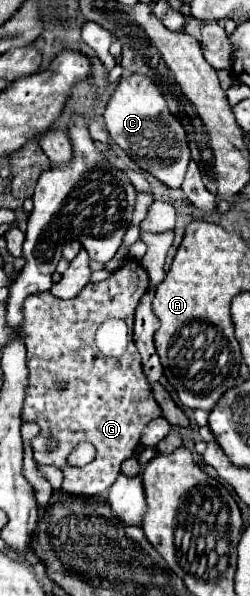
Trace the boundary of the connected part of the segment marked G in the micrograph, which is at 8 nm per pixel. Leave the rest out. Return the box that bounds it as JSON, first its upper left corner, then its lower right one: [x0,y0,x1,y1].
[20,260,161,496]

